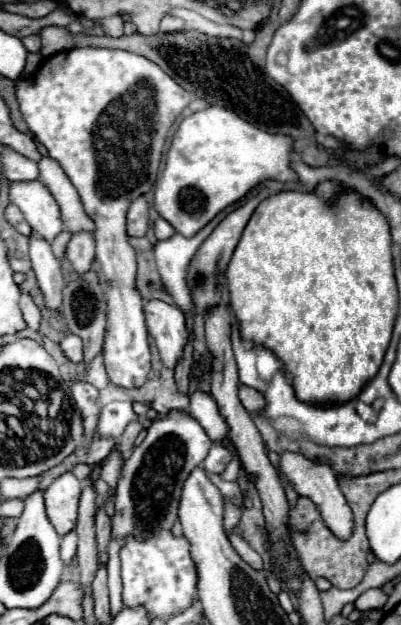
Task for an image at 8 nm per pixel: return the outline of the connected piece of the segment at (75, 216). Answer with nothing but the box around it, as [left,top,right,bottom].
[38,157,96,233]

